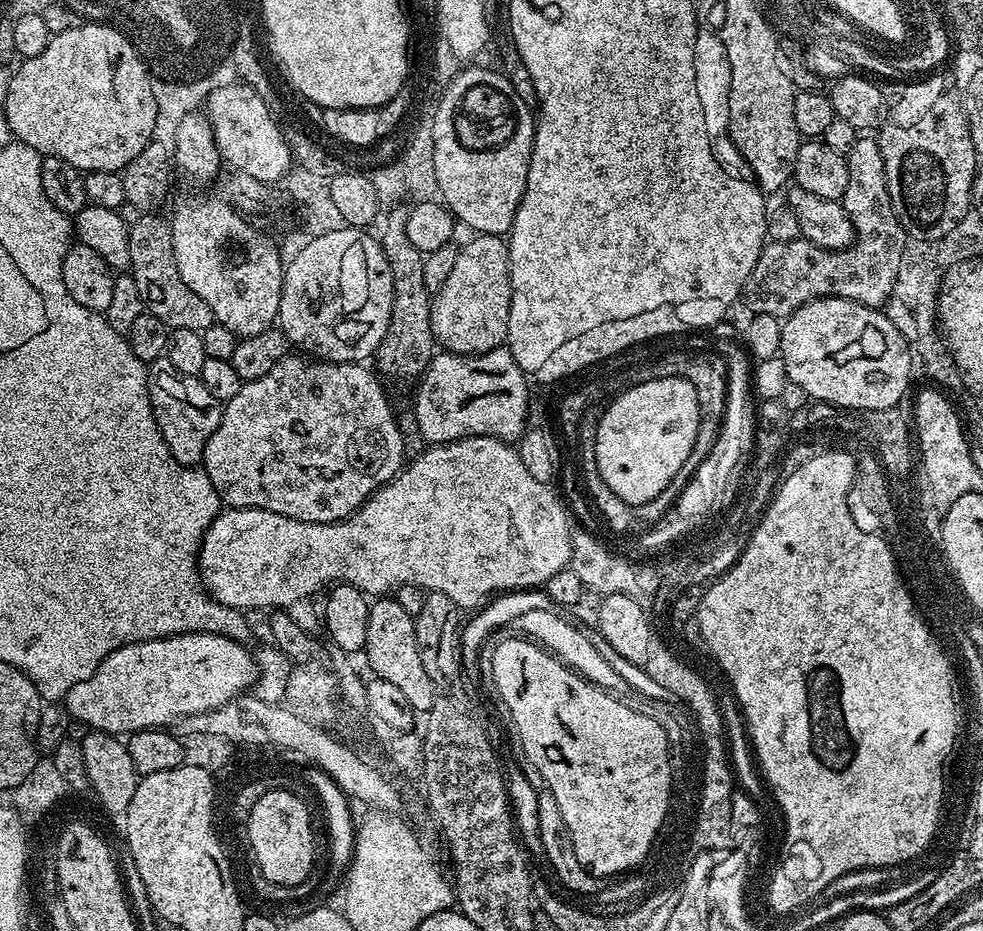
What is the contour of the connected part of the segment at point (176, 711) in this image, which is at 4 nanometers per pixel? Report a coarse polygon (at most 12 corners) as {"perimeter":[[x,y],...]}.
{"perimeter":[[213,632],[114,650],[62,705],[131,734],[214,711],[258,660]]}

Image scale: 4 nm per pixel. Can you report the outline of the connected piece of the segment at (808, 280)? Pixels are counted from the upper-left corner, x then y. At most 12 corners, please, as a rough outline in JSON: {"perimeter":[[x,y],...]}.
{"perimeter":[[879,139],[847,155],[856,243],[765,243],[742,296],[787,318],[827,296],[883,309],[906,233]]}

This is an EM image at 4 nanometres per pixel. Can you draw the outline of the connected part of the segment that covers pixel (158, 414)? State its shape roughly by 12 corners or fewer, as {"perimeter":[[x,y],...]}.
{"perimeter":[[147,365],[152,417],[176,461],[199,465],[222,411],[199,376]]}

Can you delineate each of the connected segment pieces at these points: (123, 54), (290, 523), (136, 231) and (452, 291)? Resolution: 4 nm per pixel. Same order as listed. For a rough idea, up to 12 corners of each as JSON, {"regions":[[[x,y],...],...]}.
{"regions":[[[80,22],[8,81],[11,135],[81,172],[154,138],[153,77]],[[509,441],[428,446],[335,524],[225,507],[241,610],[539,589],[574,528]],[[172,225],[129,227],[130,274],[145,309],[201,333],[212,311],[178,274]],[[476,234],[432,296],[432,336],[473,356],[505,347],[504,236]]]}

